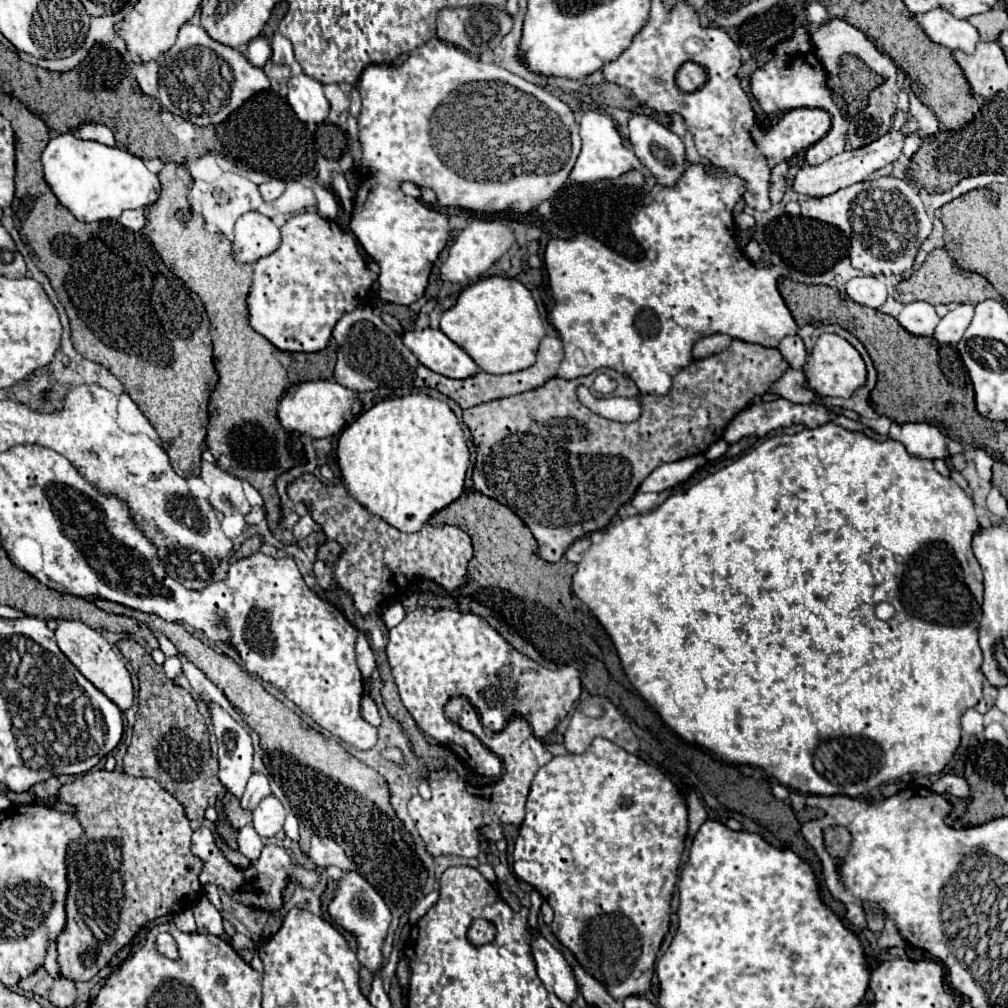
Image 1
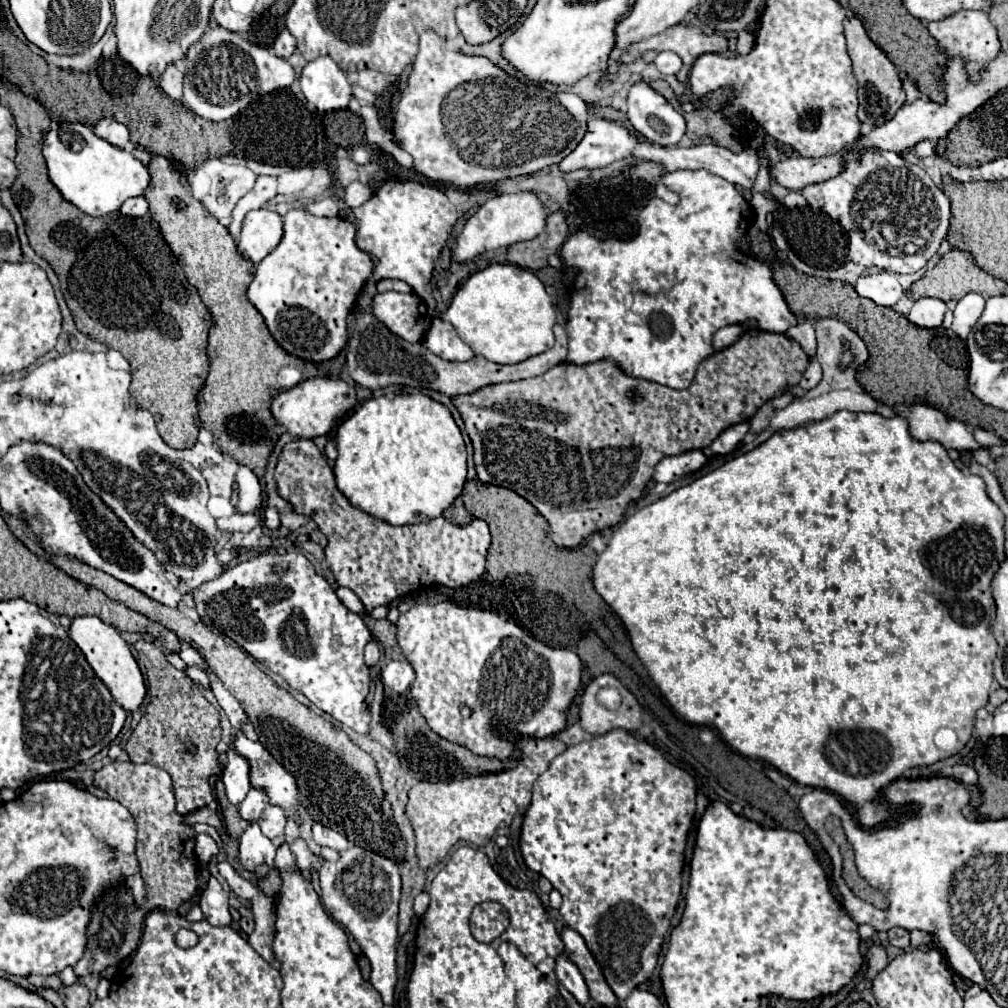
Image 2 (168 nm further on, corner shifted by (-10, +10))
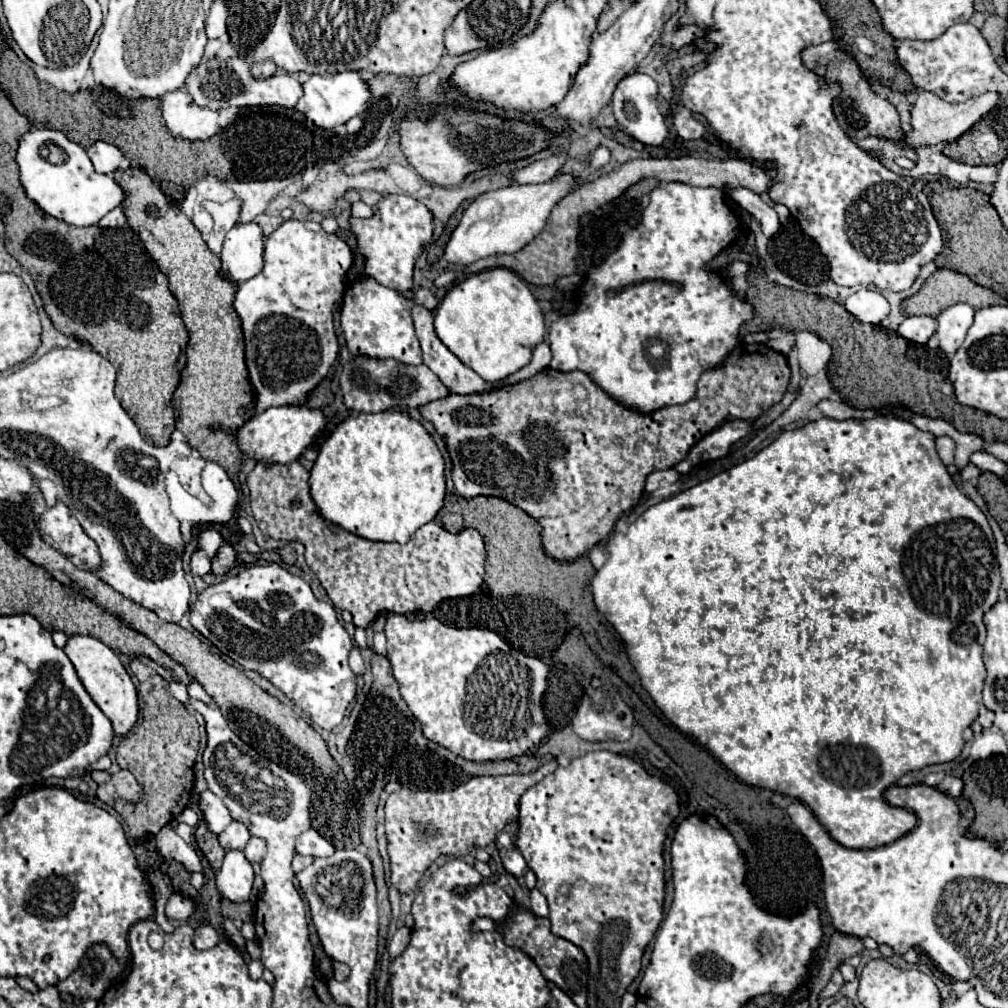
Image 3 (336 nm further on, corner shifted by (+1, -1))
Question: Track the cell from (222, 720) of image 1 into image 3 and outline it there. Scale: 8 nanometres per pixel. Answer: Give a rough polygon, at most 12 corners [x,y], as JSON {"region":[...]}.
{"region":[[210,791],[200,793],[198,809],[208,831],[220,835],[230,811]]}

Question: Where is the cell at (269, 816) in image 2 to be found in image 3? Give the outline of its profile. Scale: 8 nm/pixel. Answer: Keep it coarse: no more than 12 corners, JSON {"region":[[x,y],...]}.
{"region":[[258,837],[248,841],[244,855],[252,865],[266,855],[266,843]]}

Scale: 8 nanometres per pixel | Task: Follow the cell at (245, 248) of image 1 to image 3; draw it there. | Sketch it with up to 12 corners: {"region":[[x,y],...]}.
{"region":[[236,225],[222,247],[222,271],[248,281],[262,271],[264,235]]}

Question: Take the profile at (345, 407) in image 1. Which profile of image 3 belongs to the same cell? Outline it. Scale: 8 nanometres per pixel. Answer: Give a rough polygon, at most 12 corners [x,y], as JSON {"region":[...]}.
{"region":[[270,407],[238,429],[254,461],[292,463],[326,427],[320,409]]}

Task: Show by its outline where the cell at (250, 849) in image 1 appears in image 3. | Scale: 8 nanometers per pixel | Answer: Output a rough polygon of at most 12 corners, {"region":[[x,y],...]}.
{"region":[[228,851],[216,875],[232,903],[250,897],[254,869],[242,851]]}

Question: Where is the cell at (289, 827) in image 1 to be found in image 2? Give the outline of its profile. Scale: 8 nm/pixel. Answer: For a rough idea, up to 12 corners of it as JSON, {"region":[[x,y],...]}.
{"region":[[303,838],[327,912],[361,944],[371,984],[393,1004],[401,874],[363,848],[337,862]]}

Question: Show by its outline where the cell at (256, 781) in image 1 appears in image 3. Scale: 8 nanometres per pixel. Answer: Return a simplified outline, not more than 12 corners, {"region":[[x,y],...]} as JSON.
{"region":[[232,821],[218,843],[226,849],[244,849],[250,839],[244,823]]}

